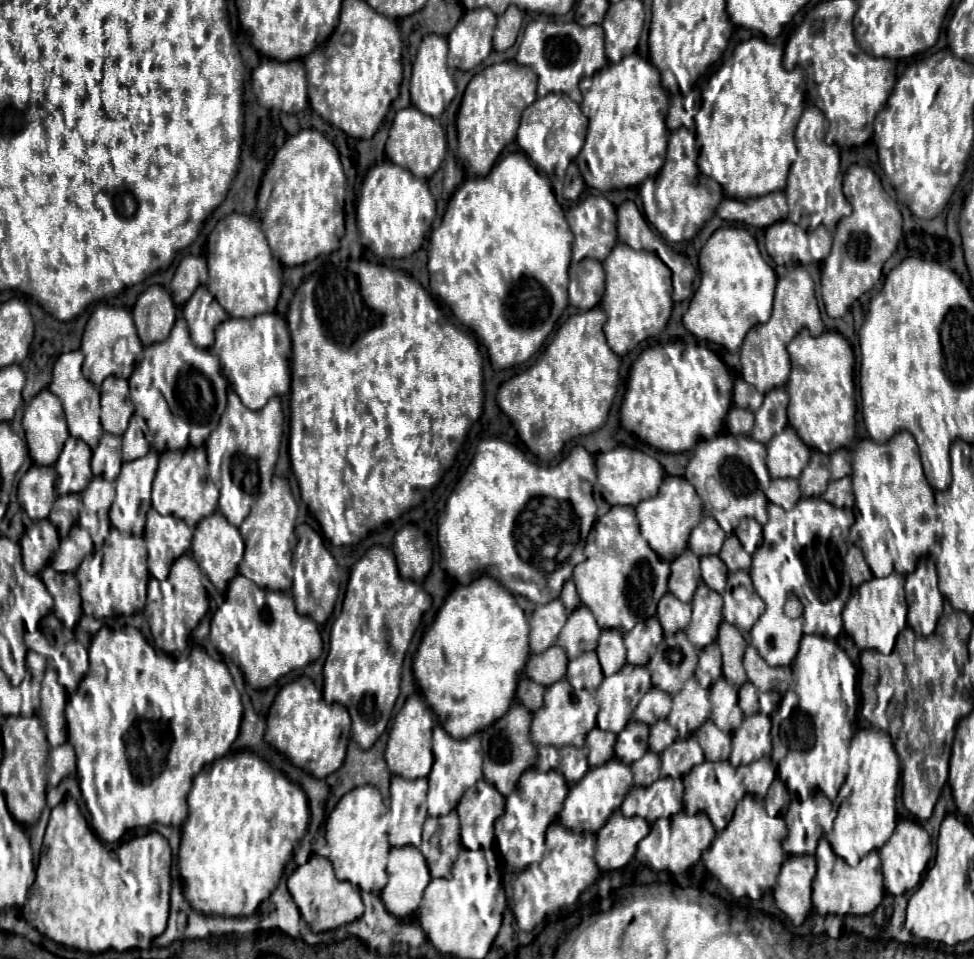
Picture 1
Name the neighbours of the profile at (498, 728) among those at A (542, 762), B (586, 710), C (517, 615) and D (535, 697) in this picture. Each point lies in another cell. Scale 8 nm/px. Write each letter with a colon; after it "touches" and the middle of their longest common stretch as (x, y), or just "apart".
A: touches (537, 754)
B: touches (529, 730)
C: touches (497, 719)
D: touches (524, 705)

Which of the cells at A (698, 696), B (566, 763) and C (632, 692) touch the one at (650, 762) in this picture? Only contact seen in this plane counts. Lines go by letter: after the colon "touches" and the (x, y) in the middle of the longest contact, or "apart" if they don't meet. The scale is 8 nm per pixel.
A: apart
B: apart
C: apart

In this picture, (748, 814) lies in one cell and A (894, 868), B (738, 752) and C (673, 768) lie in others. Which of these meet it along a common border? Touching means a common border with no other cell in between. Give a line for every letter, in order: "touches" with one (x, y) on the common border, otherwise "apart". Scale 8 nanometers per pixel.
A: apart
B: apart
C: apart

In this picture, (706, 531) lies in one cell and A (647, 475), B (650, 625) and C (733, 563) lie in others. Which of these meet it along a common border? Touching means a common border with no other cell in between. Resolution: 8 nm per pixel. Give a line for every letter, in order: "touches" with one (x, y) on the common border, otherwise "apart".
A: apart
B: apart
C: touches (722, 545)

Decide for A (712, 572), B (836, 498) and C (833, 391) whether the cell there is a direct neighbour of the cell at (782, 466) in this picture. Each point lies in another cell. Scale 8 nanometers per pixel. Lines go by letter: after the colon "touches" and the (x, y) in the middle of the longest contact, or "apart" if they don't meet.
A: apart
B: apart
C: touches (799, 437)

